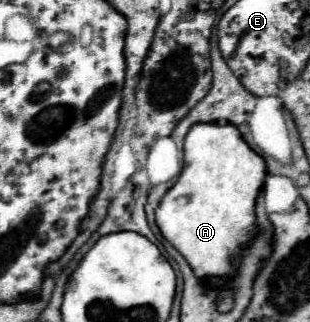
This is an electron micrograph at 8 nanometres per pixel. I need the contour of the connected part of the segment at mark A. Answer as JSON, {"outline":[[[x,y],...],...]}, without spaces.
{"outline":[[[194,124],[184,140],[184,168],[176,184],[162,196],[156,208],[156,224],[162,236],[186,258],[200,280],[234,280],[240,268],[240,254],[258,234],[256,198],[266,178],[266,162],[258,156],[232,124]]]}

